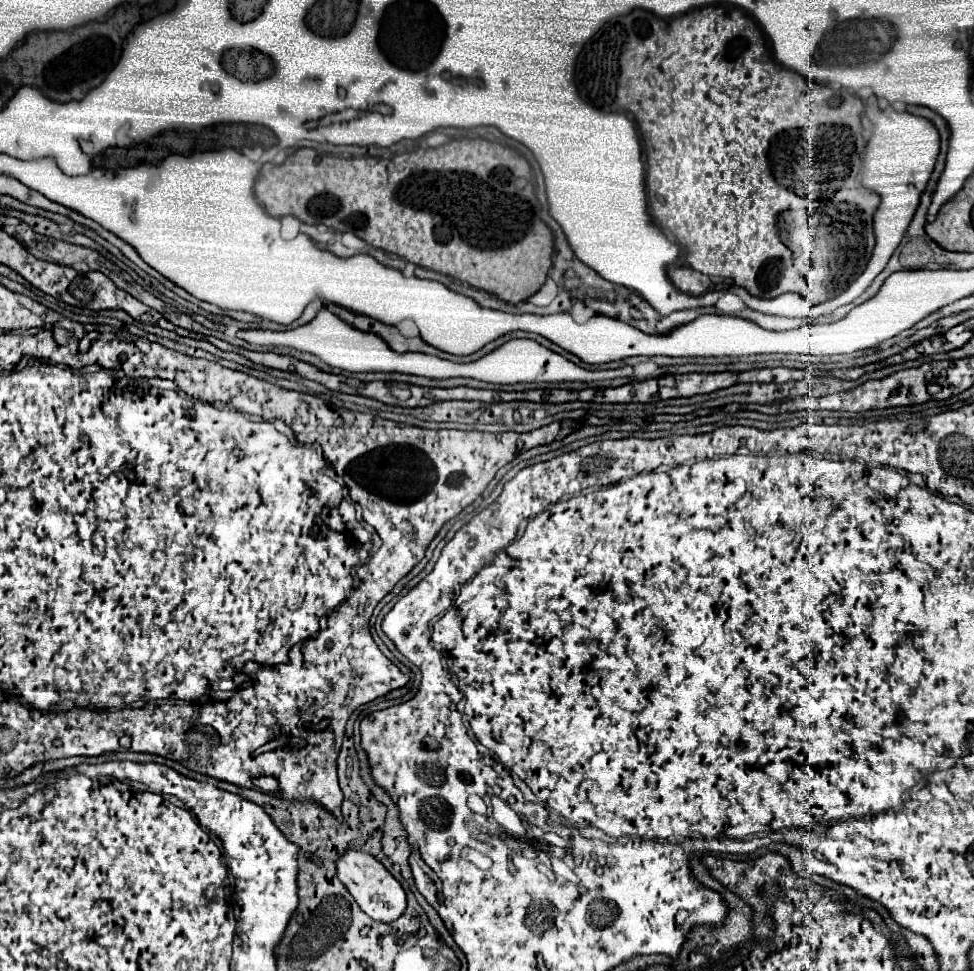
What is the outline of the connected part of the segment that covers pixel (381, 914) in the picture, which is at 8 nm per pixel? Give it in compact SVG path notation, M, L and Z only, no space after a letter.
M347 850L337 860L337 878L345 884L345 888L351 892L351 896L361 906L361 910L367 916L371 916L373 920L393 922L393 920L397 920L405 912L407 902L405 902L405 892L403 892L401 884L371 854L359 852L359 850Z

